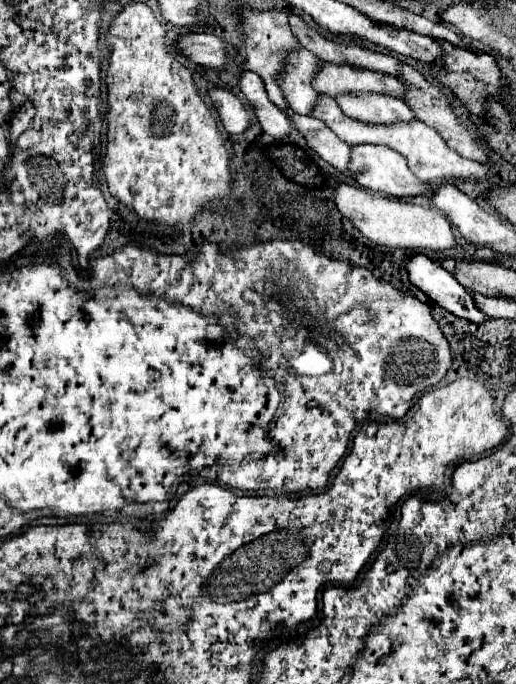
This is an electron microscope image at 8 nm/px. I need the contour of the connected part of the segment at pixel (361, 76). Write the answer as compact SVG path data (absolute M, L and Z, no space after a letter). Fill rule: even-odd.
M319 61L317 75L313 77L313 89L317 93L327 93L337 97L339 93L385 93L403 99L405 87L399 79L387 73L377 73L361 67L349 67L347 63L337 65L329 61Z

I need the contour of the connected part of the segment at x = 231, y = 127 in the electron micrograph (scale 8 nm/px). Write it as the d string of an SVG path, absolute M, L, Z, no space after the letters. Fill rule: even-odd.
M211 87L209 97L211 97L227 133L243 133L249 127L249 117L245 113L245 107L233 93L229 93L227 89Z

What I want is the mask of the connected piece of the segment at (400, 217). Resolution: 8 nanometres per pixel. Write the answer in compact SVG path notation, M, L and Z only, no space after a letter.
M341 183L335 187L333 199L335 199L337 209L361 231L361 235L377 245L407 249L413 253L423 251L425 255L433 255L433 253L437 255L457 245L453 231L451 231L451 223L435 207L423 207L405 199L375 195L367 189L347 185L347 183Z

